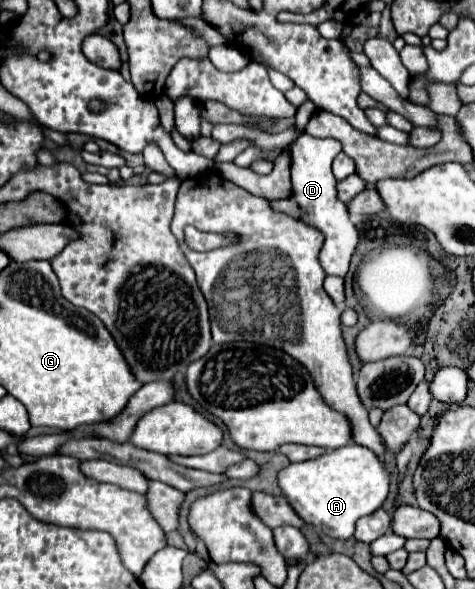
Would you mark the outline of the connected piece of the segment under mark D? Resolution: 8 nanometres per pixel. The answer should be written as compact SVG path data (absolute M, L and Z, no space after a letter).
M302 134L296 142L292 142L286 148L272 148L270 152L265 152L257 147L250 146L241 152L234 163L240 167L247 168L254 161L265 160L274 163L282 152L290 154L290 164L292 164L292 194L284 200L274 200L272 208L276 212L288 214L292 218L304 220L310 226L318 228L324 234L324 246L320 250L320 264L326 274L334 276L346 276L352 252L358 244L358 232L354 224L348 218L346 204L336 198L336 178L332 174L332 160L340 152L340 142L334 138L314 138L310 134Z

